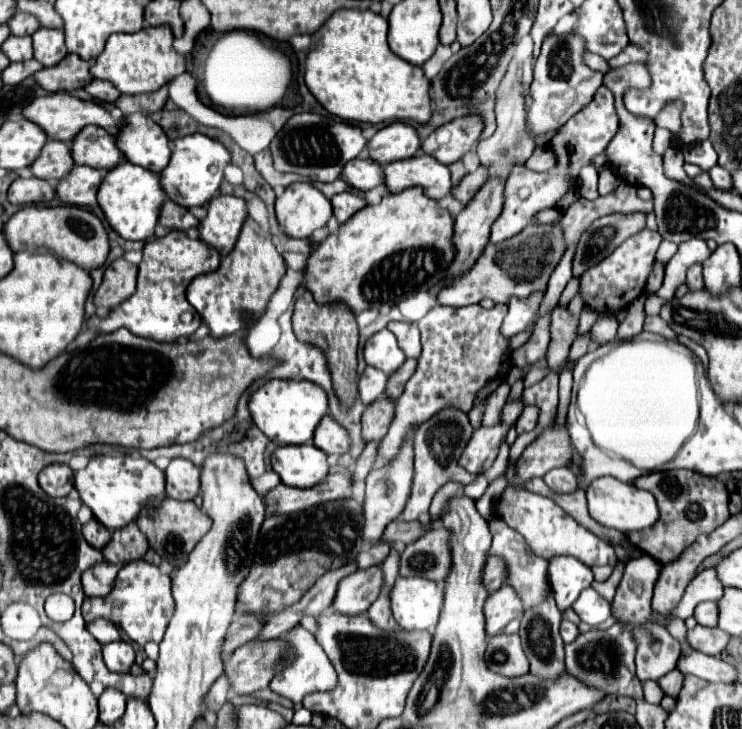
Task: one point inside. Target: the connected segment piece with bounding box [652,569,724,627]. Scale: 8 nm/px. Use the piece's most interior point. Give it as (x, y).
(706, 586)

